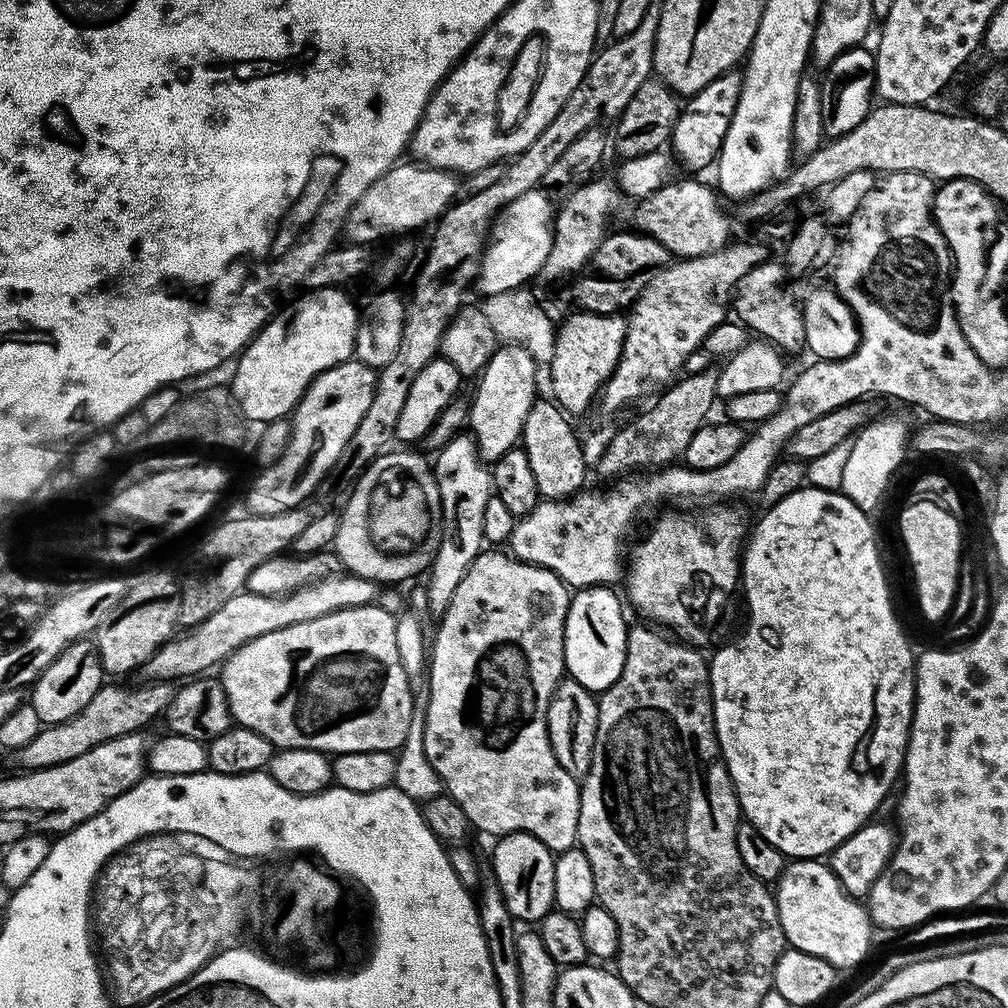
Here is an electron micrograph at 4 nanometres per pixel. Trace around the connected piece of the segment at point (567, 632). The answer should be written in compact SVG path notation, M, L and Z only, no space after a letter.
M608 586L579 589L568 601L568 613L564 619L564 667L571 679L593 694L605 692L622 674L628 645L629 621L624 621L625 605Z

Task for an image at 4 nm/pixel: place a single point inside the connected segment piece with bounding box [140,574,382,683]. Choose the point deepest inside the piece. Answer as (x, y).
(245, 616)

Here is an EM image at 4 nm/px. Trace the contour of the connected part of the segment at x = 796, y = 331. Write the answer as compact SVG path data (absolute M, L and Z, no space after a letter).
M772 263L760 264L740 286L734 300L734 312L740 315L736 315L739 323L747 326L753 333L768 337L776 348L796 352L807 345L804 310L801 301L796 301L796 296L788 285L789 269L783 263Z

